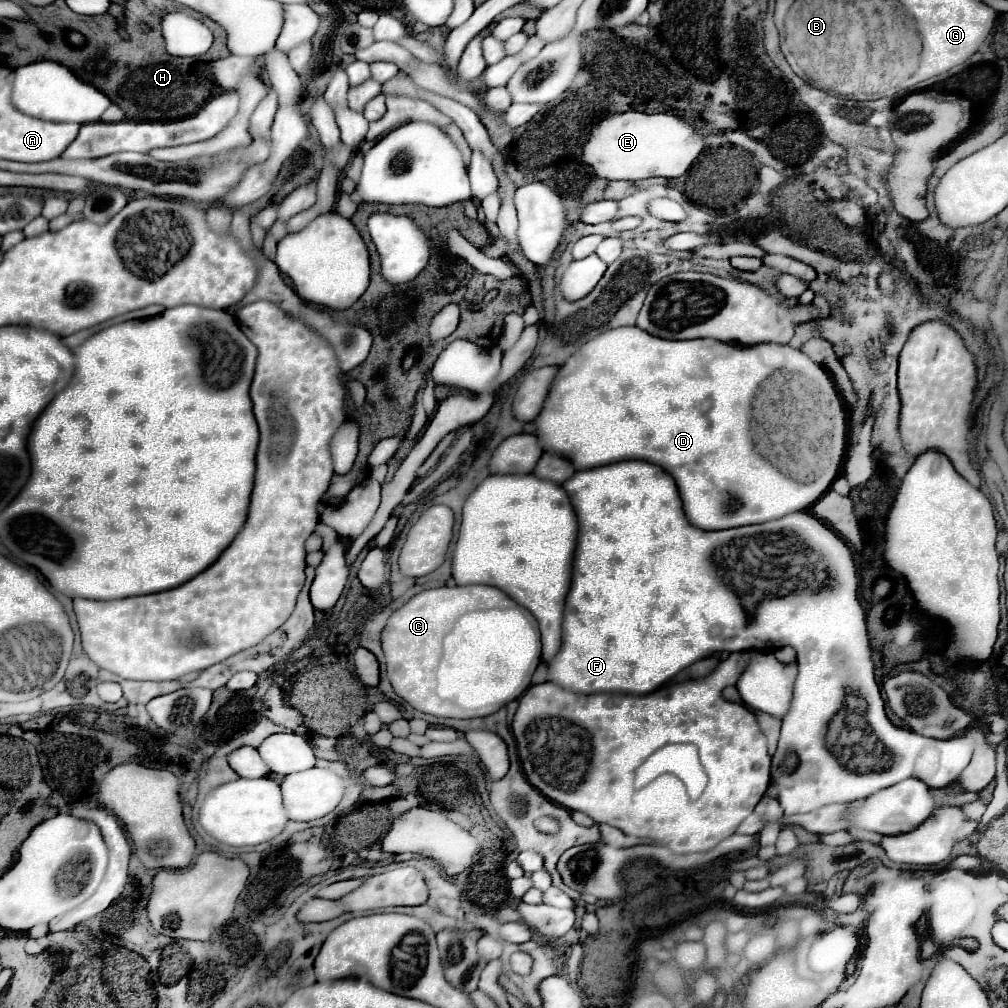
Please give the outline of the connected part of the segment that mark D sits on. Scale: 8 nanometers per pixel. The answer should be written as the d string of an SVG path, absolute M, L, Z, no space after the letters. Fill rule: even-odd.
M637 326L607 330L591 342L585 342L577 354L559 366L543 410L533 420L539 446L543 452L567 458L575 470L589 470L619 460L645 460L661 466L667 474L673 474L687 520L701 530L761 524L791 512L807 510L807 506L811 506L835 480L843 444L837 448L831 468L809 484L779 474L775 466L767 466L767 462L751 450L751 438L747 438L747 404L753 400L755 386L759 386L759 382L771 374L771 366L775 366L773 360L761 356L761 350L767 352L765 356L775 356L777 366L799 366L799 370L809 368L823 374L821 366L803 356L801 350L791 350L789 346L733 346L713 338L677 342L655 338Z

